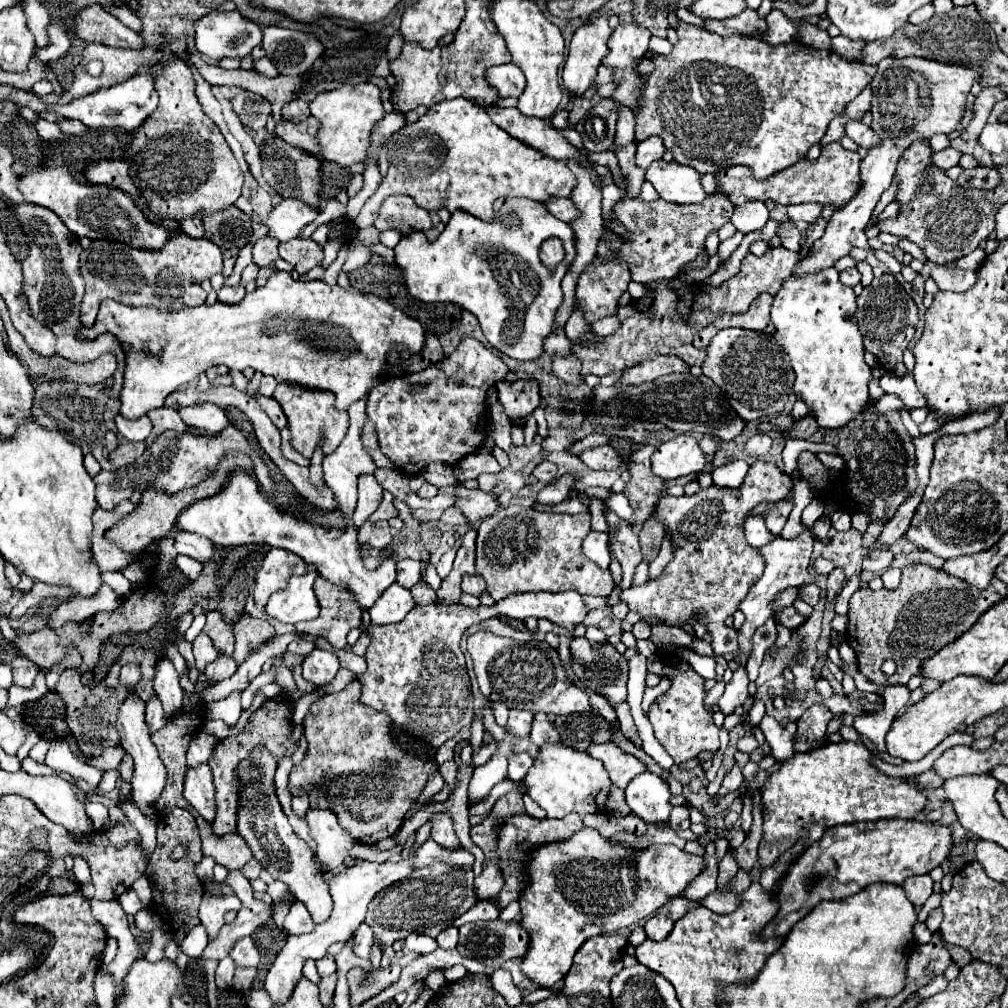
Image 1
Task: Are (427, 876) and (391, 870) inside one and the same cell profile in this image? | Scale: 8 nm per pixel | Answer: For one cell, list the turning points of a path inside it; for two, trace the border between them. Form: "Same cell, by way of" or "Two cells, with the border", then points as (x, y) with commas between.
Two cells, with the border (365, 922), (370, 901), (382, 889), (408, 878), (412, 871), (433, 865), (434, 863), (447, 863), (453, 866), (469, 866), (469, 868), (473, 868)

